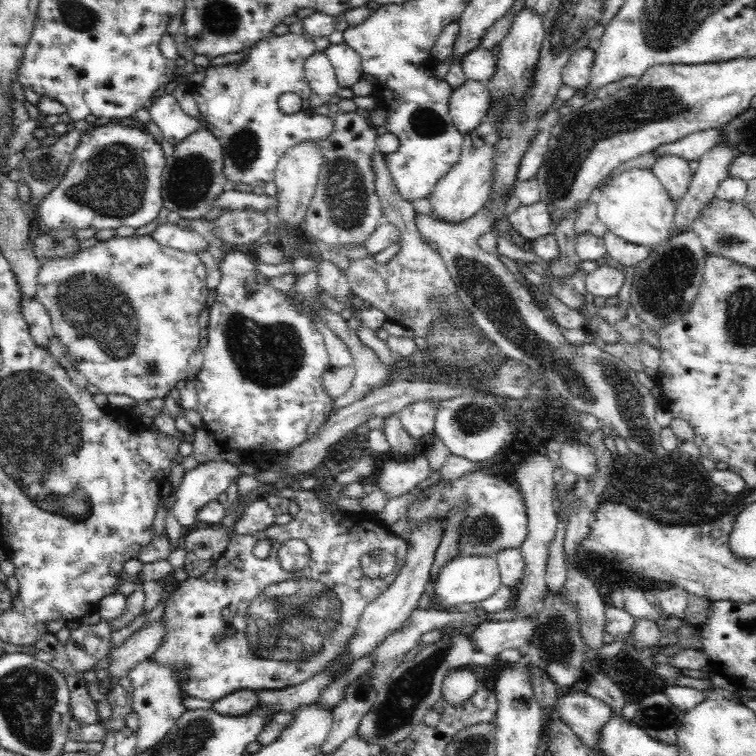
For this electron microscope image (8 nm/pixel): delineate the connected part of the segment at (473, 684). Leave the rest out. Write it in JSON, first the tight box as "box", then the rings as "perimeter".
{"box":[441,669,479,708],"perimeter":[[[468,669],[452,670],[445,676],[441,688],[441,703],[458,708],[477,691],[479,684],[476,675]]]}

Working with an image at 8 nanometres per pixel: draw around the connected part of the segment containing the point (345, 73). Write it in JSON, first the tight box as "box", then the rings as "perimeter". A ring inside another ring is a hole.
{"box":[322,41,363,88],"perimeter":[[[346,41],[330,44],[322,50],[334,69],[340,88],[348,88],[363,77],[361,56]]]}

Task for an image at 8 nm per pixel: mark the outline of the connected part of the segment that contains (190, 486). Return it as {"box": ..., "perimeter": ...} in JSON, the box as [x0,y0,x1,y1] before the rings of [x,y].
{"box":[172,458,243,526],"perimeter":[[[219,458],[184,473],[172,509],[176,520],[182,526],[192,526],[197,521],[194,512],[200,506],[216,501],[219,494],[236,484],[243,474],[239,465]]]}

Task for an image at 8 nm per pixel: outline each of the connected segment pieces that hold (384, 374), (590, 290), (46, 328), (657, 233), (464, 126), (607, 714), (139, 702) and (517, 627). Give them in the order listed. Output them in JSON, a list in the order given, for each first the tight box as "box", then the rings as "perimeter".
[{"box":[324,307,390,416],"perimeter":[[[328,307],[324,308],[324,312],[324,321],[327,326],[330,330],[334,330],[337,336],[349,348],[353,357],[352,365],[356,370],[352,386],[350,386],[344,395],[333,401],[332,410],[328,414],[330,416],[338,409],[364,398],[374,388],[387,384],[389,382],[388,376],[390,376],[390,371],[386,369],[386,365],[379,361],[376,353],[362,343],[356,331],[348,327],[344,318],[340,317],[338,313],[330,311]]]},{"box":[585,264,624,298],"perimeter":[[[604,264],[585,276],[587,294],[589,298],[604,296],[610,298],[618,295],[624,284],[624,272],[616,267]]]},{"box":[23,297,55,346],"perimeter":[[[37,297],[23,302],[23,315],[30,327],[30,334],[40,346],[48,346],[48,340],[55,335],[48,309]]]},{"box":[594,168,677,248],"perimeter":[[[634,168],[615,175],[594,200],[602,224],[625,242],[654,248],[674,235],[677,208],[673,198],[650,169]]]},{"box":[449,79,491,136],"perimeter":[[[467,79],[450,93],[449,116],[456,129],[466,136],[486,117],[491,102],[486,83]]]},{"box":[554,687,612,753],"perimeter":[[[582,687],[575,688],[558,698],[554,717],[562,719],[570,726],[582,744],[594,753],[603,751],[599,746],[600,736],[604,726],[612,718],[612,709],[602,700],[587,695]]]},{"box":[127,659,186,752],"perimeter":[[[146,659],[142,664],[138,664],[132,672],[128,673],[127,677],[132,680],[134,686],[134,690],[130,694],[133,697],[133,710],[138,712],[138,719],[140,719],[140,726],[135,732],[138,737],[137,752],[148,750],[154,742],[158,742],[158,739],[165,736],[166,732],[174,726],[178,718],[186,711],[186,708],[182,705],[184,695],[180,691],[178,677],[174,672],[170,668],[165,668]]]},{"box":[467,618,535,658],"perimeter":[[[516,618],[508,621],[481,622],[476,630],[467,635],[478,653],[493,658],[506,650],[526,646],[535,632],[532,618]]]}]

